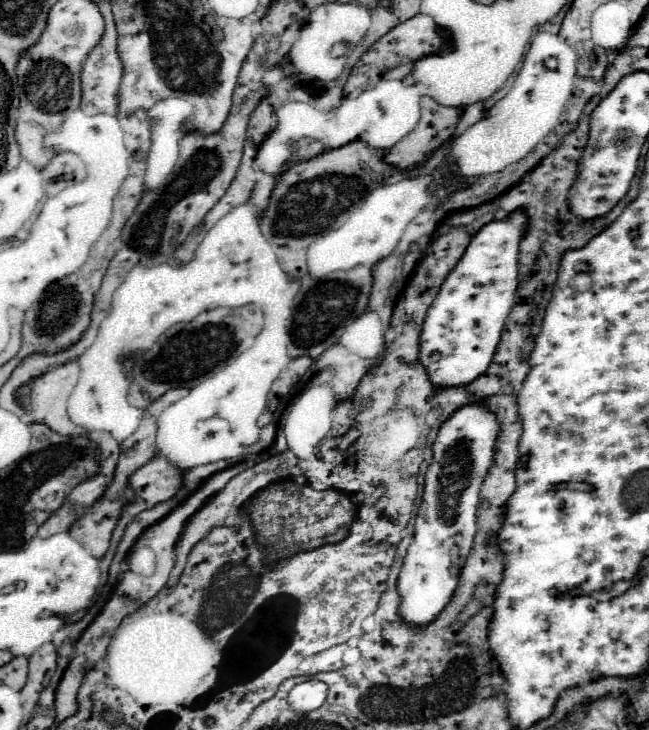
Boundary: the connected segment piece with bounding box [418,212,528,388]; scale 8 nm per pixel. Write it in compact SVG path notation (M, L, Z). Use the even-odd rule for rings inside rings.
M512 212L504 220L486 224L472 238L466 254L448 274L428 308L420 334L418 362L426 368L428 380L436 388L468 386L486 372L516 298L518 242L526 222L524 212Z

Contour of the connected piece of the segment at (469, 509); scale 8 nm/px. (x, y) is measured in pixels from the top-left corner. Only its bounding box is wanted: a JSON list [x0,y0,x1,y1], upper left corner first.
[398,404,498,626]

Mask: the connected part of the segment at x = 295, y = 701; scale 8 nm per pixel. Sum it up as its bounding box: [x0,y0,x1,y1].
[288,682,328,714]

